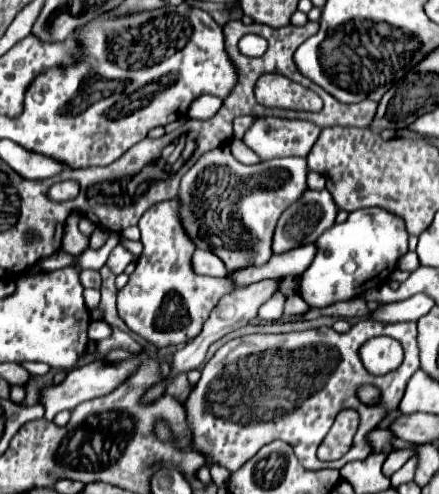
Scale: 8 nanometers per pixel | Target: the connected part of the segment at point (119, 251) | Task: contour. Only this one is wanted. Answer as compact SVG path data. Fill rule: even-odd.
M117 245L117 247L111 251L107 265L109 265L109 269L111 269L113 273L119 275L119 273L123 273L125 267L127 267L129 263L133 263L133 261L135 261L135 255L133 255L131 251L127 251L123 245Z

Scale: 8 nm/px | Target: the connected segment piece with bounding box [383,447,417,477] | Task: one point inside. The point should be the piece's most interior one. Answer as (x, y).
(396, 460)

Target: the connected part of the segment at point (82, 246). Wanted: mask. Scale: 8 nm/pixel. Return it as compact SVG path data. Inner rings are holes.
M71 213L65 221L65 235L63 235L63 251L77 259L89 247L90 237L83 235L78 229L79 215Z

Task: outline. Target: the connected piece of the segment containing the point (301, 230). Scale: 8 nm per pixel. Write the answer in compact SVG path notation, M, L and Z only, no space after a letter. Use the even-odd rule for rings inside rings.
M307 189L295 203L291 203L281 213L273 233L273 253L285 253L295 247L315 243L323 231L335 225L335 215L337 215L337 205L333 205L333 197L327 189L321 189L321 191Z

